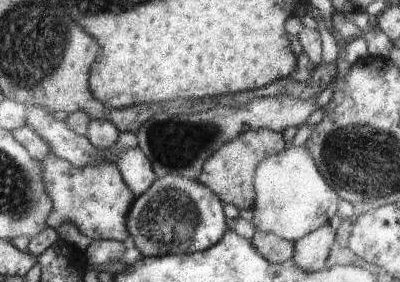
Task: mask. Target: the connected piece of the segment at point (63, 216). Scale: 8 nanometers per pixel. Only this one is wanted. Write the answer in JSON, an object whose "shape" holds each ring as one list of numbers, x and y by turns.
{"shape":[[51,153,39,162,39,166,43,170,45,190,49,198,53,200,53,210,47,216,47,226,56,229,61,224,70,223,91,240,130,243,127,214,136,196,123,182,116,164,111,164,107,160,99,160,91,166,77,168]]}

